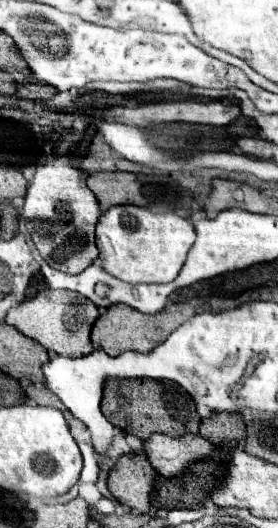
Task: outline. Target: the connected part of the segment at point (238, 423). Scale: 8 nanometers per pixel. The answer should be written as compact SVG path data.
M212 413L200 423L200 435L208 437L212 443L224 439L244 439L244 419L240 413Z

